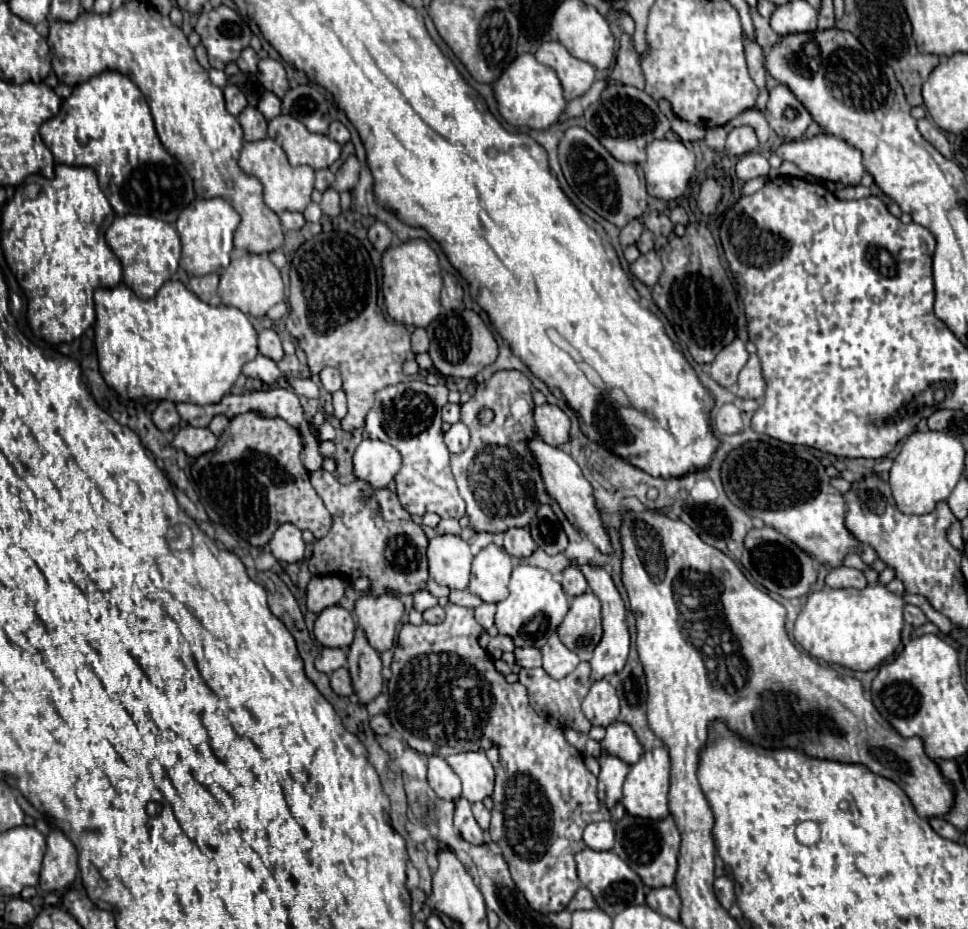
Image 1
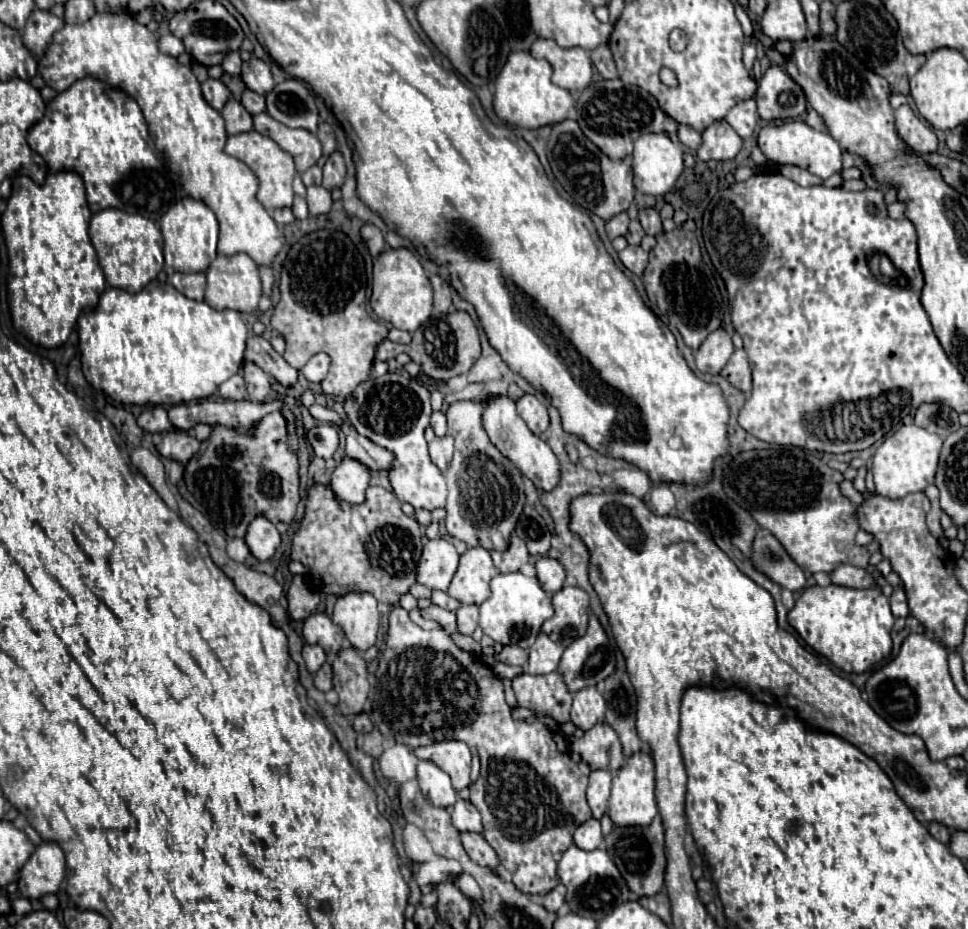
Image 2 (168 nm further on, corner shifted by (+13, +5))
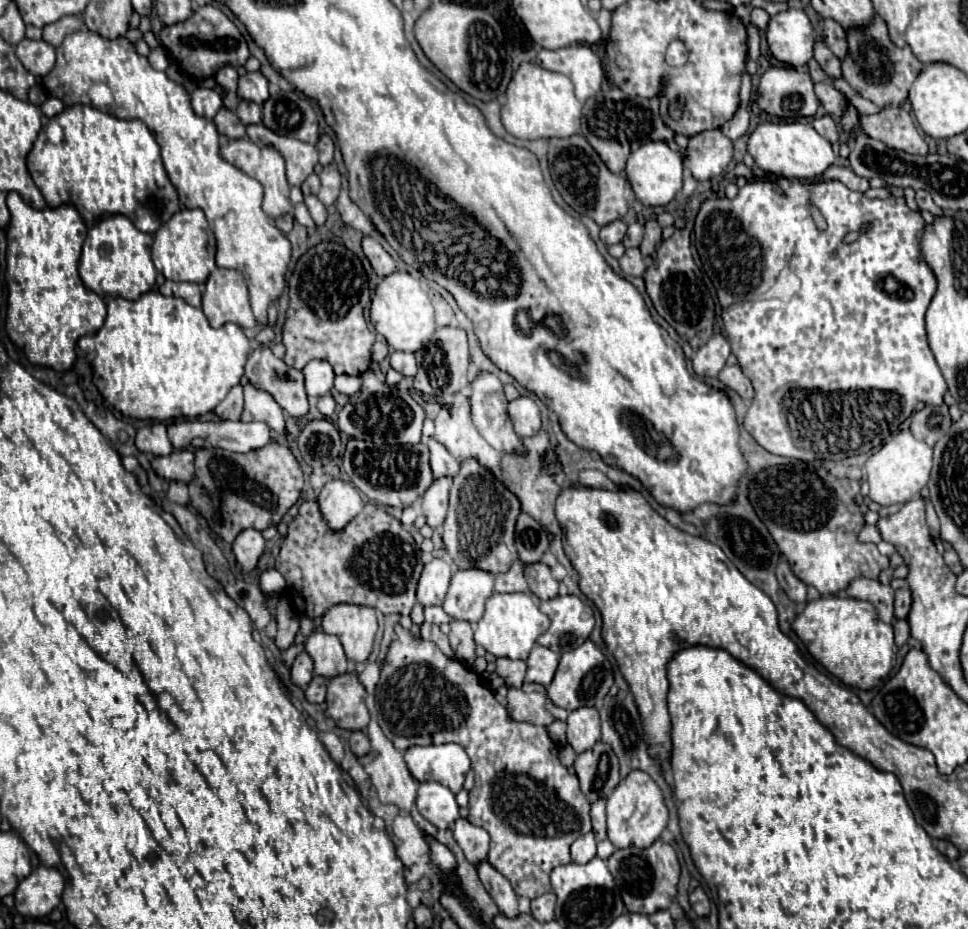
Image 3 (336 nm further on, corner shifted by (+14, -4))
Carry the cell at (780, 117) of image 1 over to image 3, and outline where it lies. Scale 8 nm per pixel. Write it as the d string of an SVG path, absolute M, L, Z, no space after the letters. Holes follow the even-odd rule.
M768 68L758 84L758 106L762 112L778 118L802 118L814 116L818 108L818 98L812 90L812 80L806 72L798 72L794 68Z

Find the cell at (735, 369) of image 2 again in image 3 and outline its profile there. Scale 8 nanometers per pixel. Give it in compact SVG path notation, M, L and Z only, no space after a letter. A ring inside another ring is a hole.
M738 364L734 366L724 366L720 376L718 376L720 382L724 382L728 388L732 388L734 392L738 392L742 396L742 400L750 402L754 398L754 390L752 390L752 384L750 380L744 376L744 372L740 370Z

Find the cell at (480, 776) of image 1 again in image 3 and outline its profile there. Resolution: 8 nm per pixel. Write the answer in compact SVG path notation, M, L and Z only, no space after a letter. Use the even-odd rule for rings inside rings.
M458 744L412 746L404 752L404 760L418 782L440 782L454 794L462 790L464 776L470 770L470 758Z

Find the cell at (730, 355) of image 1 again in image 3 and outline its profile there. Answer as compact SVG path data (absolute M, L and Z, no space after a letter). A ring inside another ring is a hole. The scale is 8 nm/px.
M714 334L702 348L698 348L692 366L698 376L714 378L724 368L730 354L730 344L722 334Z

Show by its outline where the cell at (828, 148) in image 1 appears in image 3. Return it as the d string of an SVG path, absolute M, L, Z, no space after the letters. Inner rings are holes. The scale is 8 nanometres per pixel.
M800 122L758 124L756 130L750 134L748 152L752 154L756 166L762 168L764 172L782 178L798 178L798 180L814 180L828 166L836 162L832 144L826 138L822 138L810 124L800 124Z

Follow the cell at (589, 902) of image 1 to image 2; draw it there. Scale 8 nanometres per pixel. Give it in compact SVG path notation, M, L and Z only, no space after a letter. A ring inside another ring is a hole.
M559 883L557 887L553 887L545 897L543 897L543 907L547 909L547 911L553 911L553 913L557 913L559 911L559 907L565 903L565 887Z

